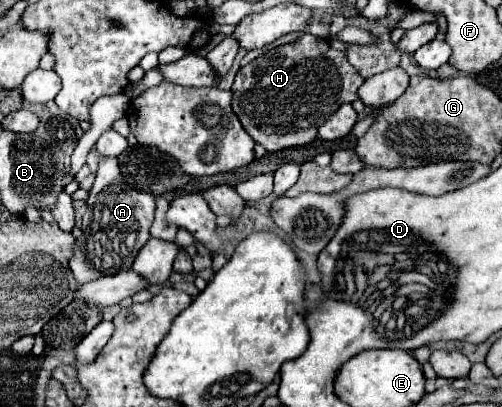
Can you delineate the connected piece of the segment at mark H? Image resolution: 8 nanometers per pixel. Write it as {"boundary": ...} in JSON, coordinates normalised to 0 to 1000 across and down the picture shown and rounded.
{"boundary":[[[604,84],[596,98],[556,113],[468,182],[464,275],[492,329],[532,373],[608,359],[627,344],[631,310],[679,256],[715,246],[711,221],[727,192],[695,157],[687,128],[659,118],[647,98]]]}

